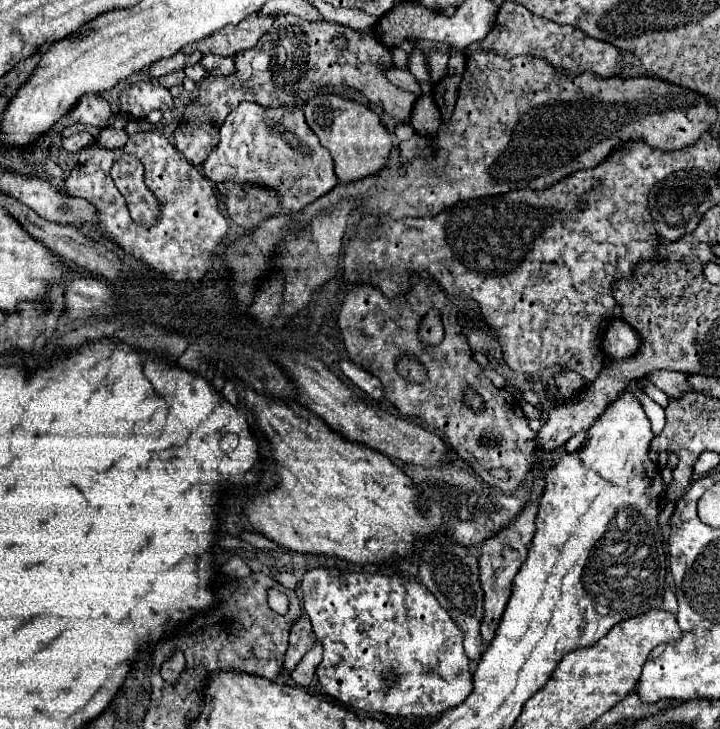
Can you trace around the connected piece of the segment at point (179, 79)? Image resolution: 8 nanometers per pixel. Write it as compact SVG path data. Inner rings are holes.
M177 70L177 72L171 72L171 74L165 74L165 76L161 76L161 78L159 78L159 82L161 82L165 88L173 88L173 86L179 86L179 84L183 84L183 78L185 78L183 70Z

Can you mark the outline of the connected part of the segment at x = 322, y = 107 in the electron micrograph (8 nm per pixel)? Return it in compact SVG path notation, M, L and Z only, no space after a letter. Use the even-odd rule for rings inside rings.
M327 94L327 96L311 98L305 104L303 112L305 112L307 124L319 136L321 146L329 150L335 162L335 174L339 182L343 184L357 182L363 176L371 176L387 168L393 142L385 126L381 124L381 118L375 112L371 112L367 106Z

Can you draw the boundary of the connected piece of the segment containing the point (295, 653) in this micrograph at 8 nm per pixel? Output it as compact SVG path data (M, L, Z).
M303 614L299 620L293 622L293 628L291 628L291 634L289 634L289 648L287 648L285 660L283 660L283 668L287 672L293 672L293 668L301 662L301 658L313 646L313 642L315 642L315 636L313 636L313 630L311 630L309 616Z

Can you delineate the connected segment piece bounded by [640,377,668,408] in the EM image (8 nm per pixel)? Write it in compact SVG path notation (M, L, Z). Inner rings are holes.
M646 377L640 379L640 381L645 385L645 394L647 394L647 396L649 396L653 401L657 402L661 407L665 408L668 404L668 396L649 382Z

